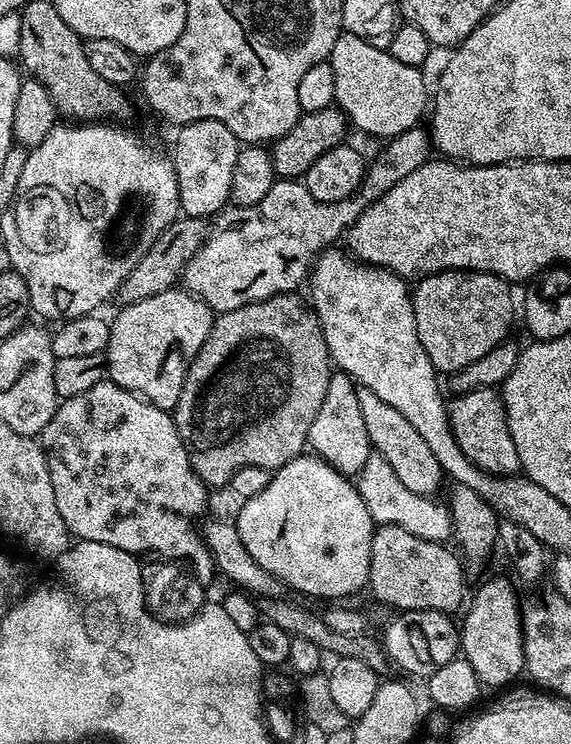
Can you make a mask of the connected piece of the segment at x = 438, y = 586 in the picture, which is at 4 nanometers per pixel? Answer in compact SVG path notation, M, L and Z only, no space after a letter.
M381 524L372 533L370 542L370 574L367 587L384 604L400 612L438 610L449 614L464 600L465 565L461 557L440 542L423 540L402 526Z

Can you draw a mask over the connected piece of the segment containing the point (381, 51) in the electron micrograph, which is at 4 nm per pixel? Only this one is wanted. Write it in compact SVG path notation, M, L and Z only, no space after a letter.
M344 32L334 42L330 63L334 70L335 103L355 131L357 128L368 136L391 138L423 121L420 119L424 116L424 103L430 100L430 84L428 88L420 68L398 62L387 47Z

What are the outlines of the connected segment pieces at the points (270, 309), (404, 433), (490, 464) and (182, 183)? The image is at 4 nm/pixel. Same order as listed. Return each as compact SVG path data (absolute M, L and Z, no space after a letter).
M283 292L277 296L266 298L262 302L250 302L246 306L238 306L238 310L219 313L213 319L212 329L206 342L202 342L202 350L198 350L194 362L190 362L190 370L186 374L186 382L182 386L182 394L174 409L176 429L188 446L192 457L192 469L198 474L198 478L202 478L202 482L207 484L209 489L216 490L223 484L224 487L231 485L232 475L238 470L242 470L242 466L262 466L269 470L275 470L301 455L308 448L310 425L314 423L318 409L322 407L322 398L326 398L326 386L332 374L333 369L330 367L328 347L326 338L322 334L320 320L306 303L305 297L303 300L300 294Z
M357 387L356 393L358 407L361 408L362 418L366 422L366 434L373 449L382 458L386 458L386 462L390 462L390 470L398 474L398 479L402 481L402 486L406 486L406 490L414 490L414 494L435 497L436 487L442 482L445 483L446 477L442 466L438 466L438 458L434 458L430 451L426 438L422 438L422 434L418 434L418 430L414 430L414 426L410 426L410 422L406 422L406 418L402 418L398 410L394 410L394 406L382 402L378 394L362 387Z
M479 388L461 392L456 401L448 404L448 417L462 446L462 454L470 458L480 468L485 468L494 476L510 476L521 471L518 450L514 450L514 438L510 438L510 426L506 422L506 400L499 396L496 388Z
M195 120L177 132L180 133L176 136L176 149L170 152L170 159L176 171L181 213L184 216L215 217L229 203L230 177L234 175L234 162L238 162L241 141L217 120Z

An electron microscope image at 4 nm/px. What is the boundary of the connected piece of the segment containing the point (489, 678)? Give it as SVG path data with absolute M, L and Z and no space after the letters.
M496 576L477 590L470 604L471 600L467 605L469 608L464 624L462 620L459 625L462 659L474 666L481 685L500 688L510 683L519 672L525 671L522 603L516 597L511 582Z

